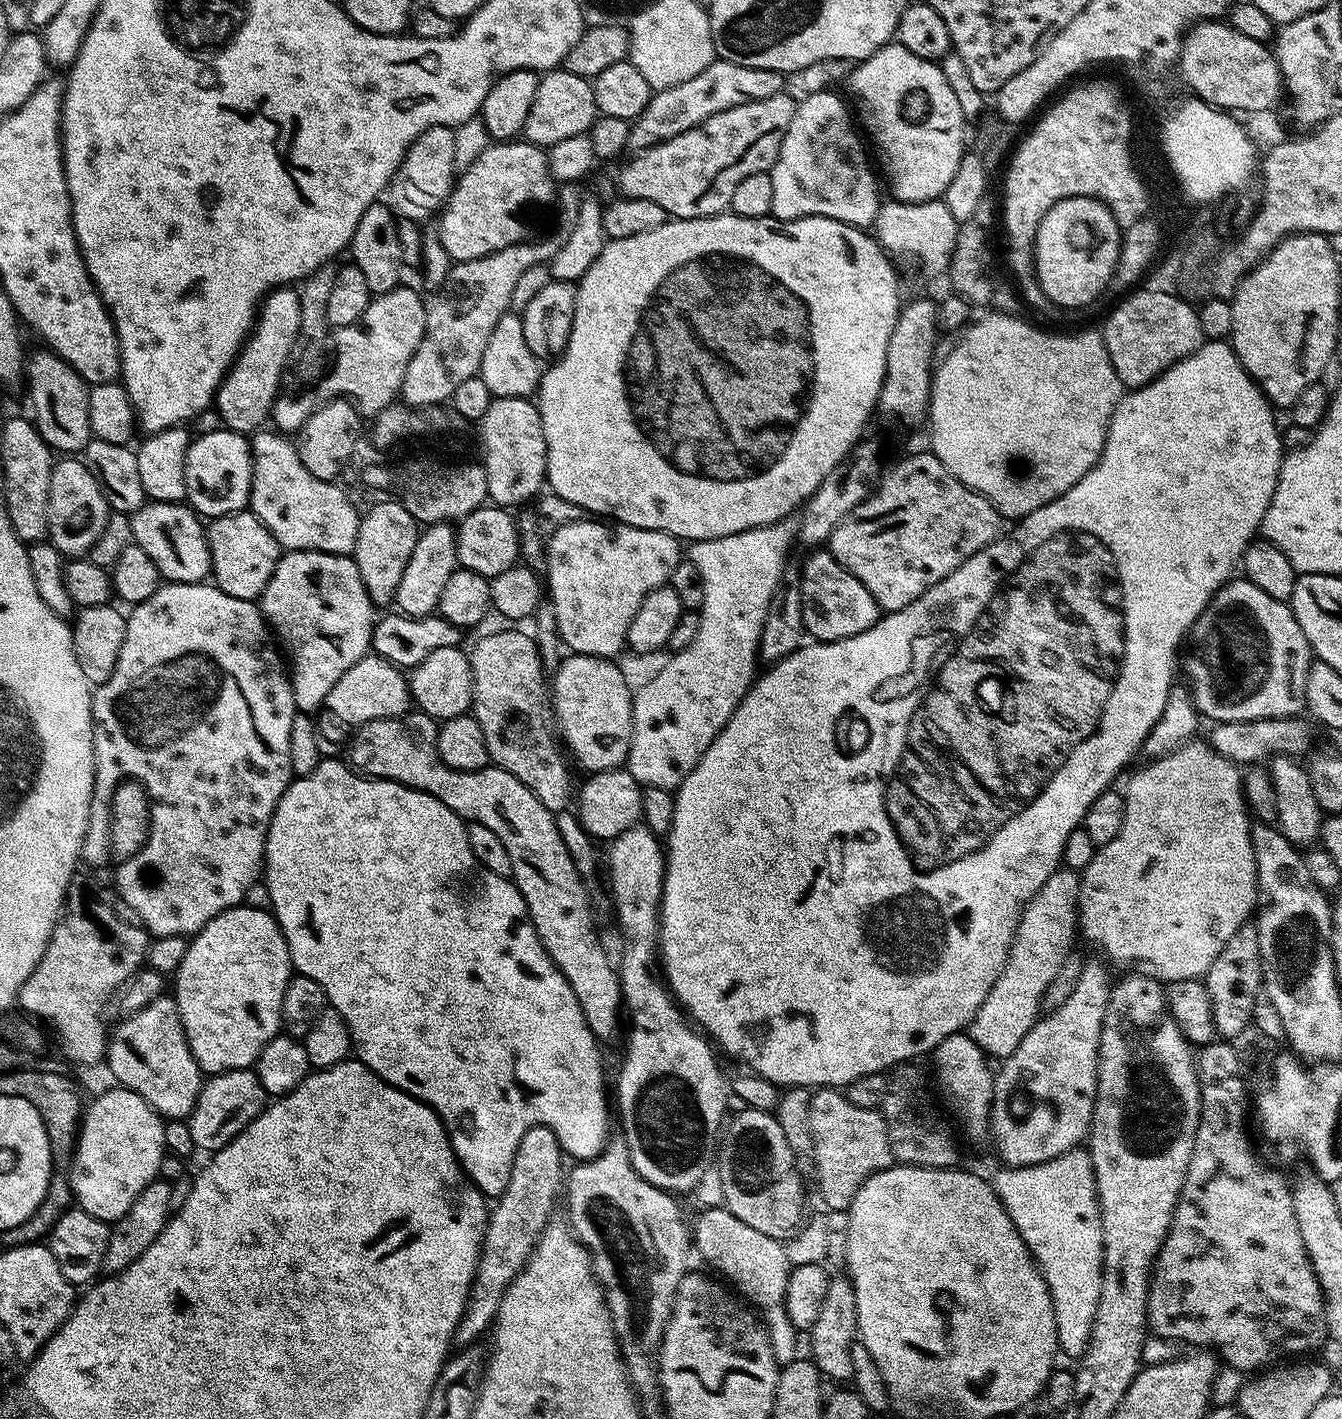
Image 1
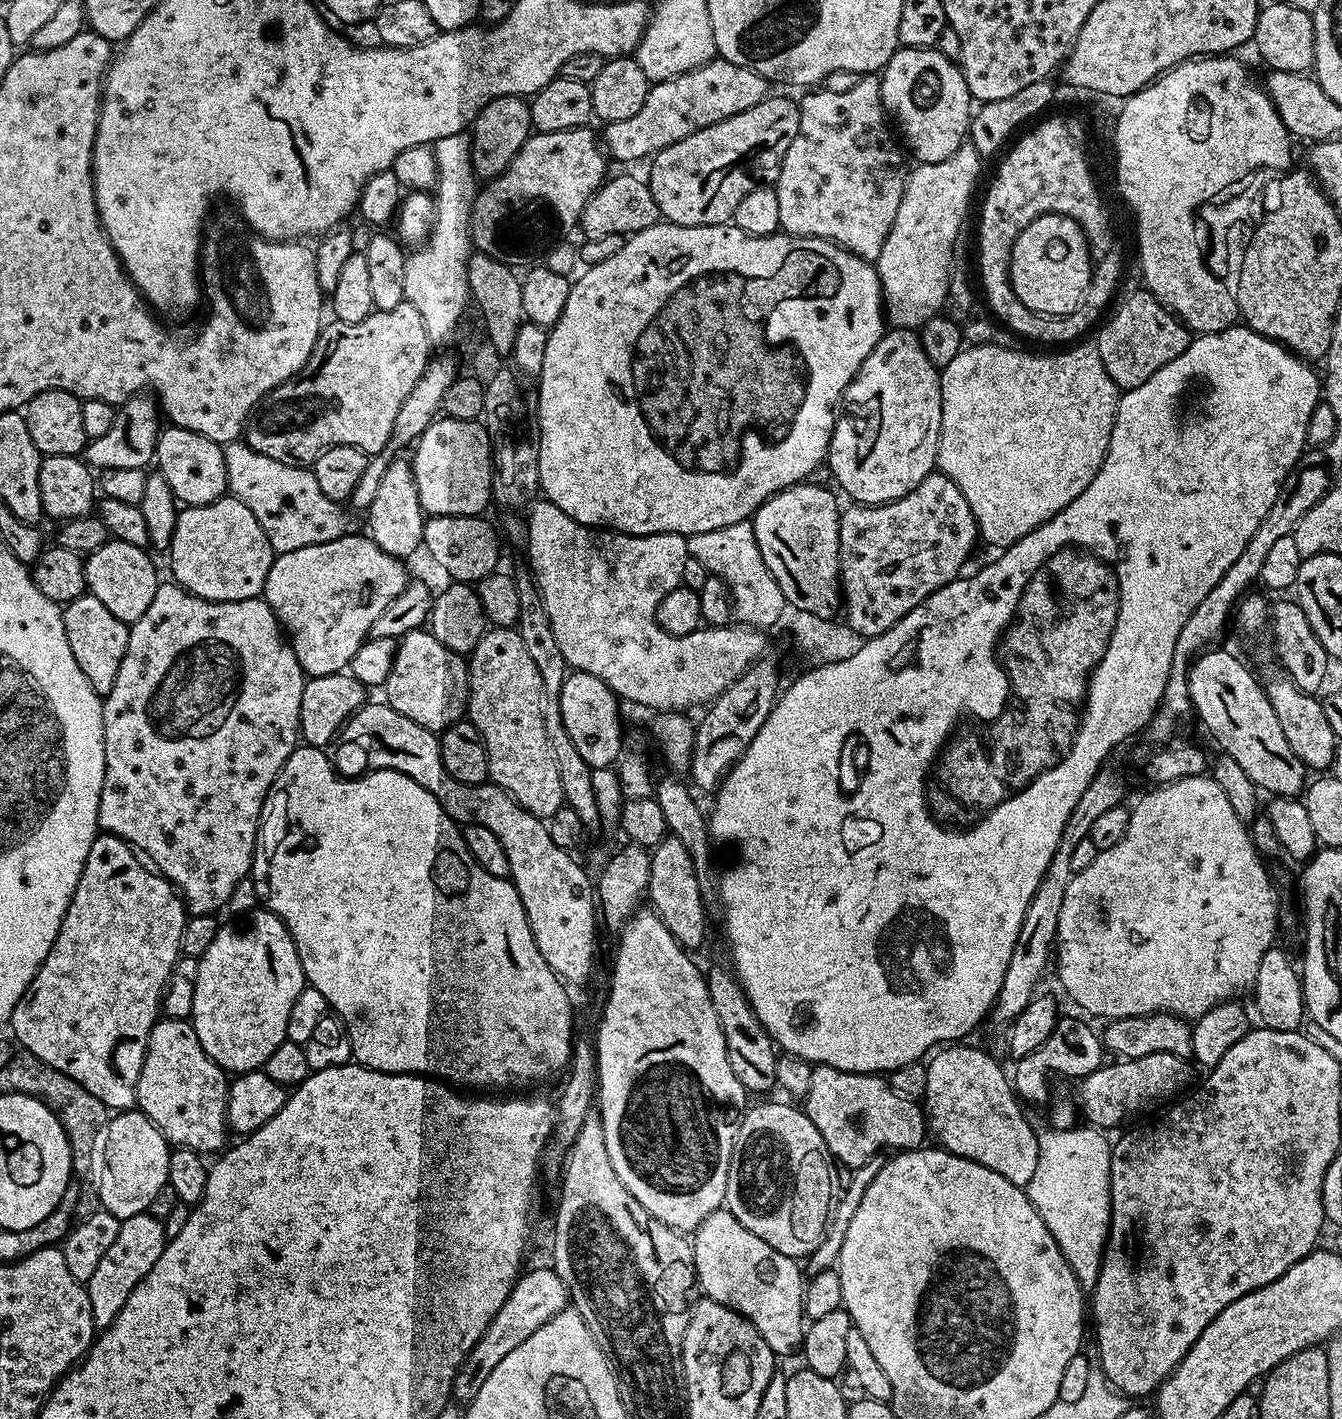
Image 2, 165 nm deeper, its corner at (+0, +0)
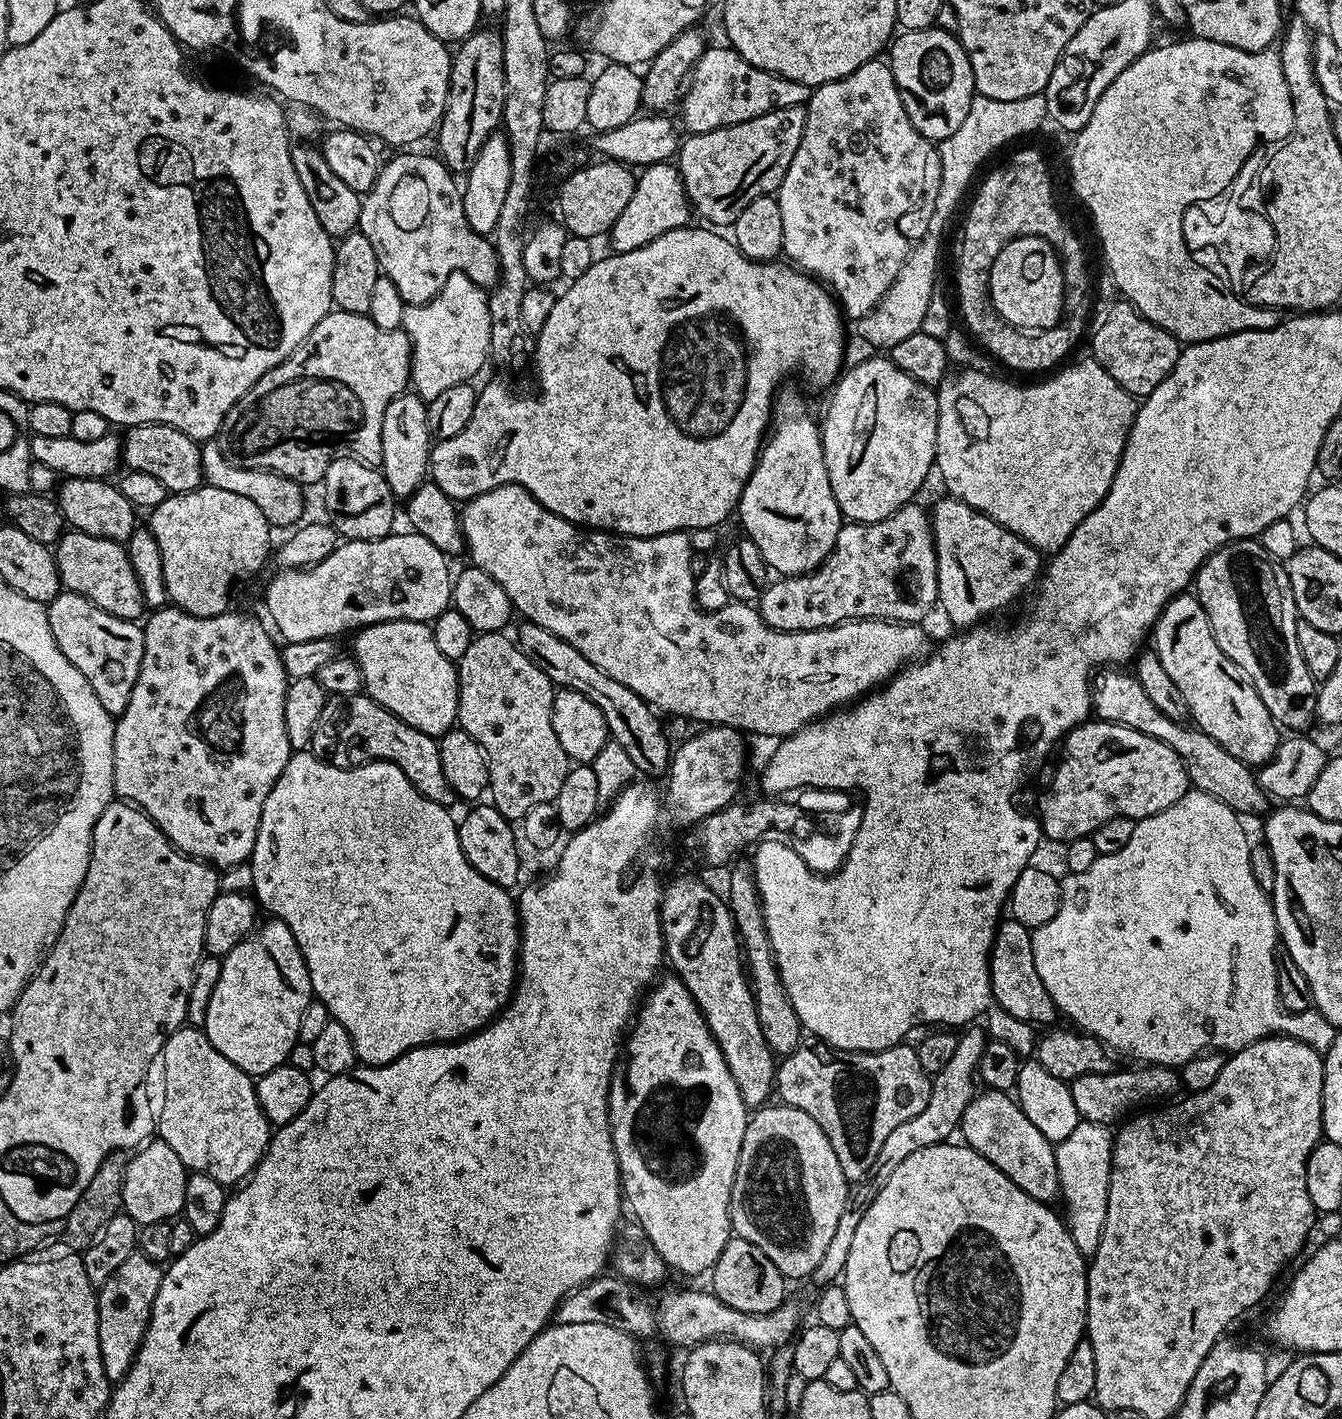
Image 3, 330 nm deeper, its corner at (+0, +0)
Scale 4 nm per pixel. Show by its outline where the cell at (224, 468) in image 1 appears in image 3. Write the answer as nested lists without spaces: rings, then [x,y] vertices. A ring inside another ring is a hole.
[[[134,424],[125,432],[128,433],[123,433],[122,436],[122,460],[125,465],[128,464],[127,467],[131,471],[154,474],[154,478],[158,478],[158,482],[162,482],[162,486],[166,486],[169,493],[189,492],[205,483],[200,461],[201,445],[186,434],[182,434],[182,430],[174,430],[174,426],[165,424]]]

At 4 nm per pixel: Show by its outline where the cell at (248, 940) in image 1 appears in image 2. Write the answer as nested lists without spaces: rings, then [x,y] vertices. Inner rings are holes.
[[[267,910],[249,912],[246,918],[237,919],[232,923],[236,924],[221,923],[214,934],[214,942],[210,942],[206,954],[198,957],[198,976],[194,982],[194,1006],[192,1007],[190,1023],[194,1034],[198,1034],[198,1042],[202,1042],[202,1050],[206,1050],[206,1054],[216,1065],[223,1068],[225,1073],[243,1074],[263,1069],[264,1063],[270,1058],[270,1054],[274,1054],[274,1050],[278,1050],[280,1043],[285,1040],[286,1022],[290,1016],[290,1006],[294,1004],[294,998],[298,998],[300,991],[306,987],[306,981],[300,955],[294,946],[292,935],[288,932],[288,927],[273,912]]]

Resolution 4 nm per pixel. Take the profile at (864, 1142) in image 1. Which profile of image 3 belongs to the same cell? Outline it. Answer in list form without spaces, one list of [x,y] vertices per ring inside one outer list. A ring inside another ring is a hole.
[[[804,1042],[798,1050],[779,1061],[774,1081],[775,1091],[778,1096],[780,1092],[779,1099],[783,1103],[802,1110],[802,1114],[810,1114],[810,1118],[822,1126],[822,1134],[830,1138],[830,1146],[834,1146],[834,1154],[838,1154],[838,1163],[842,1166],[842,1174],[850,1182],[861,1180],[870,1166],[874,1166],[874,1158],[878,1158],[882,1142],[886,1142],[888,1135],[901,1122],[910,1122],[914,1114],[922,1114],[922,1110],[926,1110],[931,1085],[928,1073],[922,1070],[922,1062],[918,1062],[915,1047],[908,1042],[877,1052],[847,1052],[823,1042],[812,1042],[812,1045]]]

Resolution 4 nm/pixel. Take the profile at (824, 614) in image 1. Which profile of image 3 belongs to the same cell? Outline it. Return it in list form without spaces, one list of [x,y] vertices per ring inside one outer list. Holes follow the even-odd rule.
[[[783,392],[779,393],[775,401],[772,429],[760,449],[760,459],[740,495],[738,517],[744,527],[743,535],[752,540],[754,546],[758,546],[764,563],[773,573],[781,577],[807,576],[828,557],[830,550],[834,550],[842,517],[830,486],[830,474],[826,470],[821,425],[817,417],[816,420],[812,417],[811,410],[800,401],[798,393]]]

